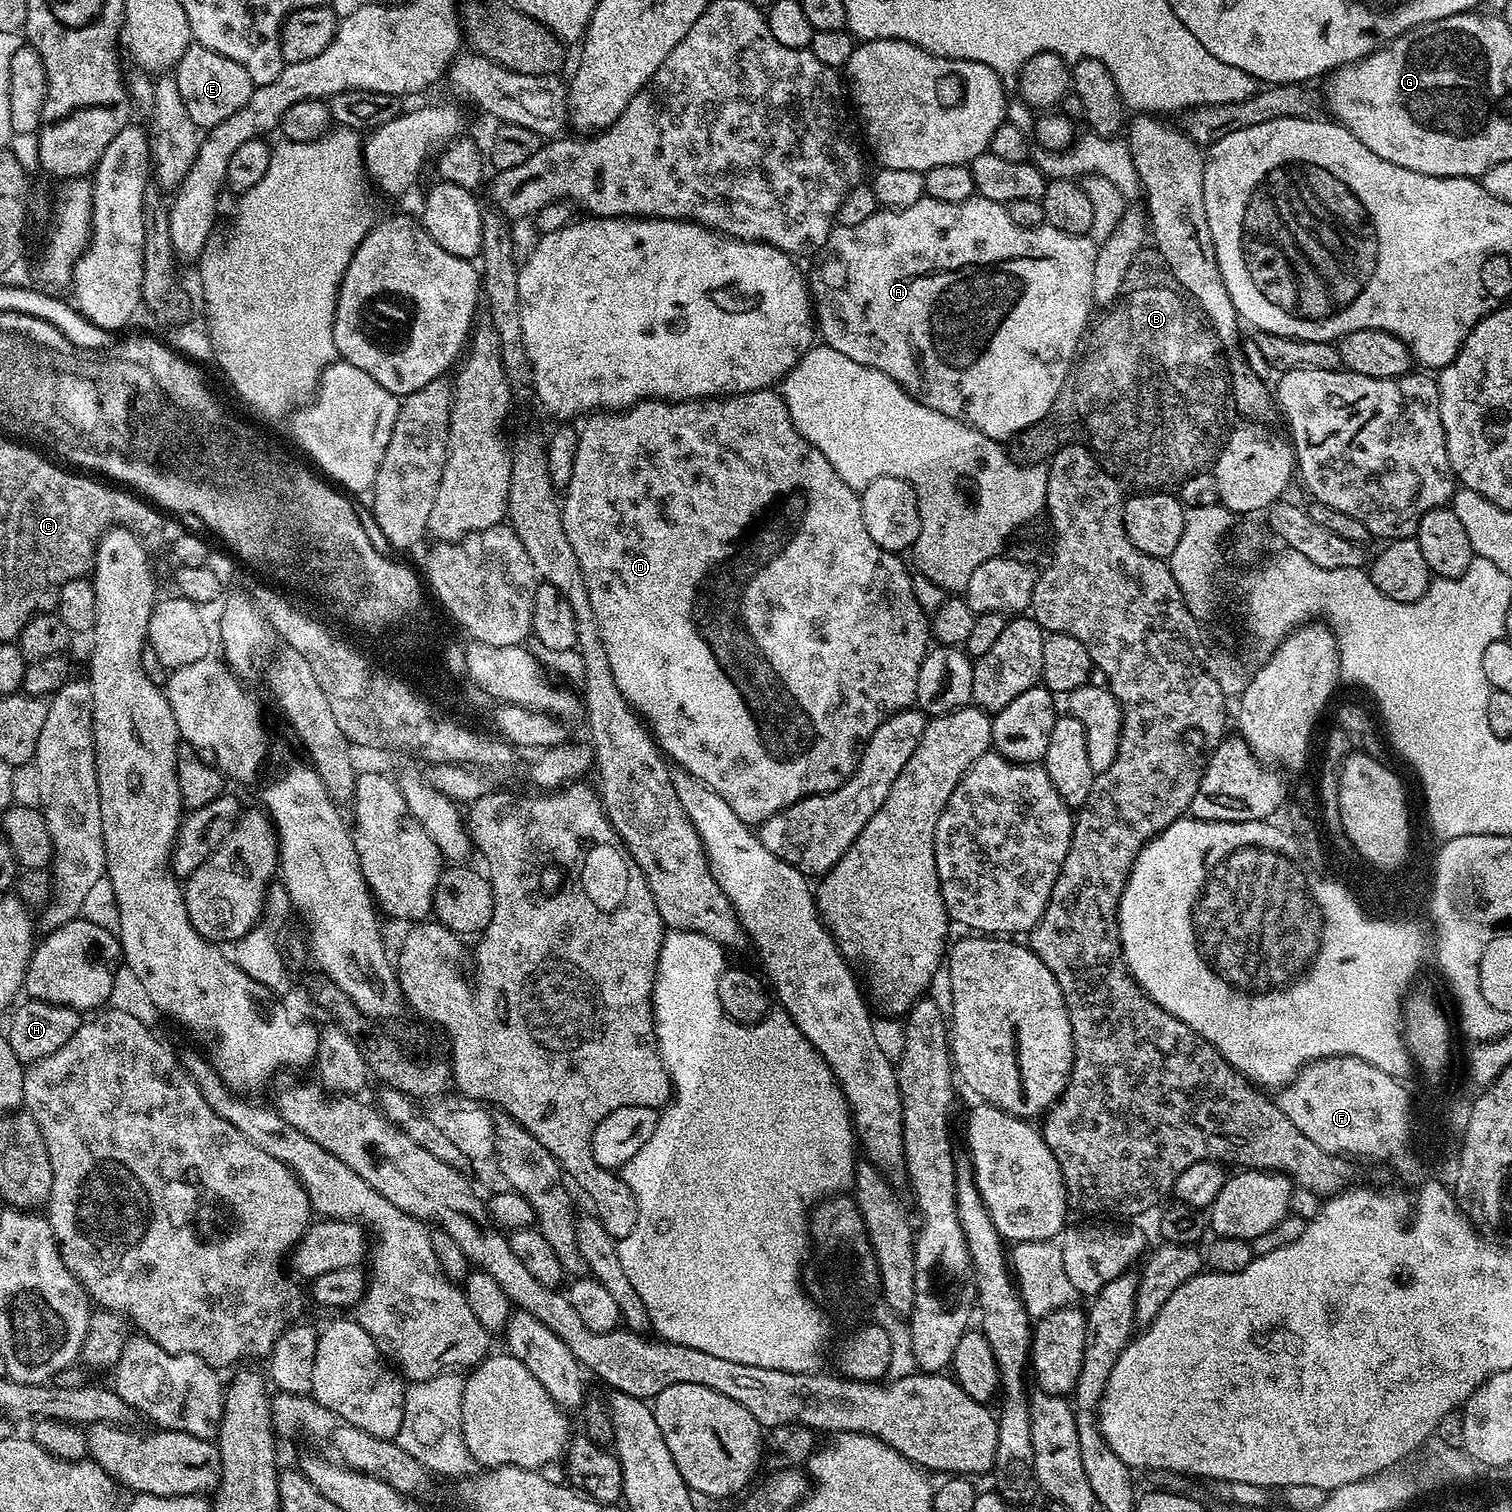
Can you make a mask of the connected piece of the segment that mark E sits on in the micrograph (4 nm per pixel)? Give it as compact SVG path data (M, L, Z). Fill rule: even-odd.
M195 42L189 46L186 54L182 54L174 75L178 91L182 94L182 102L186 102L190 118L194 118L197 128L201 130L212 129L237 113L250 101L254 89L250 74L246 74L246 70L238 66L238 62Z

